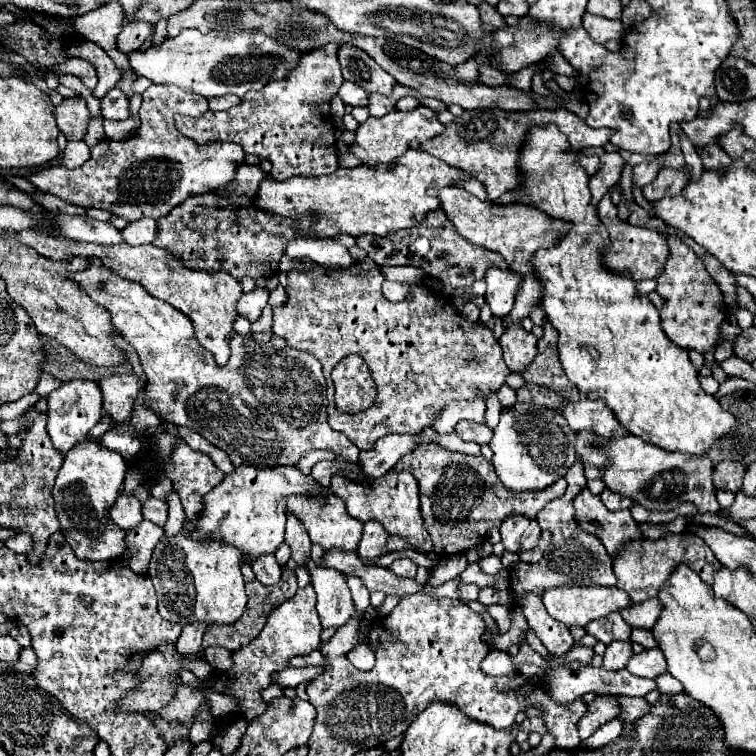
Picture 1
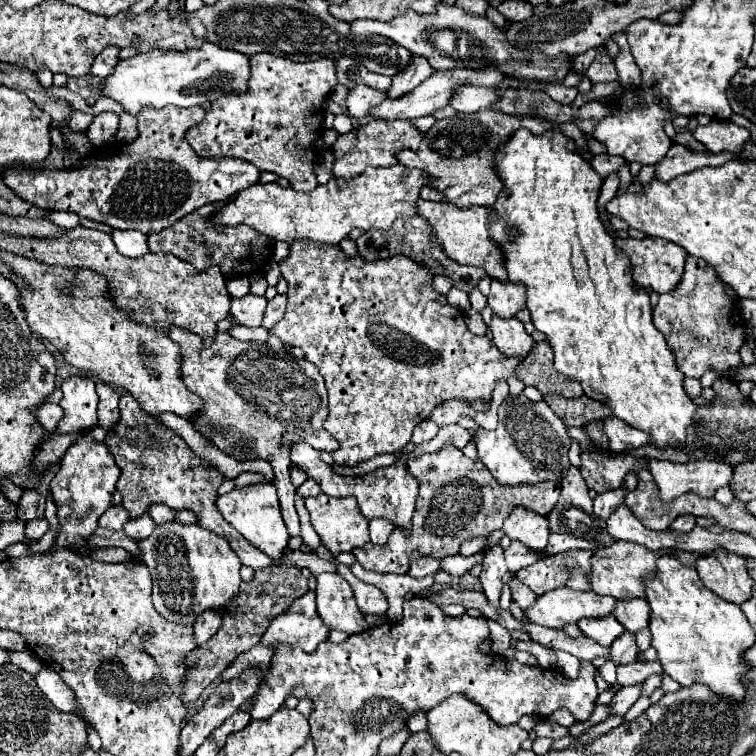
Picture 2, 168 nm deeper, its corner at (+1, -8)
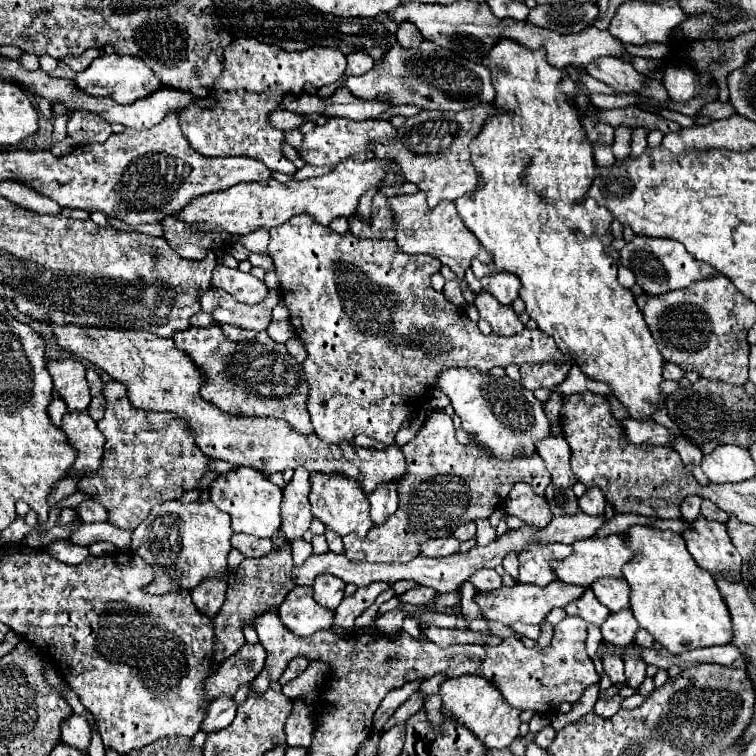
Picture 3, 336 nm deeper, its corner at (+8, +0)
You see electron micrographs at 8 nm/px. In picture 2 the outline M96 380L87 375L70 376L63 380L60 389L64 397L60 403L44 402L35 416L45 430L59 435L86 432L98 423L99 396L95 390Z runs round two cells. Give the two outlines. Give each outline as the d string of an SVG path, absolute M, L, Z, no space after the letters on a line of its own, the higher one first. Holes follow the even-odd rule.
M73 375L63 380L60 389L64 397L59 404L63 408L64 417L61 417L55 433L83 433L97 425L99 396L95 383L96 380L87 375Z
M44 402L35 411L35 416L38 422L44 426L45 430L53 434L58 427L61 417L64 417L64 412L59 403Z

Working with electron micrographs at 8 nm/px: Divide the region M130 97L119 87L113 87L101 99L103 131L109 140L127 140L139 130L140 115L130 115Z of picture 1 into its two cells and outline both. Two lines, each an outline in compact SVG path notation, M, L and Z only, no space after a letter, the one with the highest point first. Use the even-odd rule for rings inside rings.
M113 87L101 99L102 119L126 120L129 117L130 97L119 87Z
M129 115L126 120L102 119L105 137L109 140L127 140L139 130L140 115Z

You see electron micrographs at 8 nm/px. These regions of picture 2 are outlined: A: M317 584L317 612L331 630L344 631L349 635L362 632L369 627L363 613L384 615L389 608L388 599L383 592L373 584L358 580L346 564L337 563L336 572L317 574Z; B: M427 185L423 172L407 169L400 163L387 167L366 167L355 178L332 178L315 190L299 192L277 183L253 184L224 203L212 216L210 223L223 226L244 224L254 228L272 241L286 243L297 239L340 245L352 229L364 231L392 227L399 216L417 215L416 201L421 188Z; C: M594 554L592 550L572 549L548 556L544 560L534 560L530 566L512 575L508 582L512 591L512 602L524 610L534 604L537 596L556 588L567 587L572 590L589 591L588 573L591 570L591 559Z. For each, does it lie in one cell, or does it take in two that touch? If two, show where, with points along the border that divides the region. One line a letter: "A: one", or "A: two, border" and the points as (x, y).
A: two, border (336, 572), (351, 587), (356, 605), (362, 613)
B: one
C: two, border (514, 575), (526, 585), (537, 595)

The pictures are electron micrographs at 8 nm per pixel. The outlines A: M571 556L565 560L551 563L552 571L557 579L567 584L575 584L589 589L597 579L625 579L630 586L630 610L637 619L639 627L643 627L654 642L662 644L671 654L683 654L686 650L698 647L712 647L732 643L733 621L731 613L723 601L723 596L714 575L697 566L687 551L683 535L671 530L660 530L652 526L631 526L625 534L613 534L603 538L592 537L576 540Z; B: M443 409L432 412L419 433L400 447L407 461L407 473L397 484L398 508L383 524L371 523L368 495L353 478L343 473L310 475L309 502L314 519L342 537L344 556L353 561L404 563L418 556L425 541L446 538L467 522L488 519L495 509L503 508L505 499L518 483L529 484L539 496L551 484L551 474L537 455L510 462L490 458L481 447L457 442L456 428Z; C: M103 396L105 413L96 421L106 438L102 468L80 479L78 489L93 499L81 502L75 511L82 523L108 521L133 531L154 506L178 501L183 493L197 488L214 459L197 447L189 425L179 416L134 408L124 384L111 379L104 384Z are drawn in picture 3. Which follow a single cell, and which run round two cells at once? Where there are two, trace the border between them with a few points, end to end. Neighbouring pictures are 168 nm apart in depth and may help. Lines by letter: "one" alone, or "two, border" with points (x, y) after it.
A: two, border (624, 534), (626, 542), (632, 548), (634, 555), (621, 568), (622, 578)
B: two, border (374, 525), (361, 538), (353, 532), (347, 533), (342, 537)
C: two, border (93, 499), (105, 508), (108, 520)

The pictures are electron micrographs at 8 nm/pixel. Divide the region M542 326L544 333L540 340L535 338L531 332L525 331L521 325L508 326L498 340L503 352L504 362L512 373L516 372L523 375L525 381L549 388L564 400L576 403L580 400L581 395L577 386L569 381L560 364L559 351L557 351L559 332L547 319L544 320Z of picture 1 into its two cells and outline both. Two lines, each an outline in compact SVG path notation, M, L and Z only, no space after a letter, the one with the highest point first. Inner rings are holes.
M547 319L542 326L544 333L538 340L537 356L522 377L527 382L549 388L568 402L576 403L581 395L577 386L569 381L560 364L557 351L559 332Z
M511 325L505 329L498 342L507 368L512 373L524 375L537 356L538 339L521 325Z

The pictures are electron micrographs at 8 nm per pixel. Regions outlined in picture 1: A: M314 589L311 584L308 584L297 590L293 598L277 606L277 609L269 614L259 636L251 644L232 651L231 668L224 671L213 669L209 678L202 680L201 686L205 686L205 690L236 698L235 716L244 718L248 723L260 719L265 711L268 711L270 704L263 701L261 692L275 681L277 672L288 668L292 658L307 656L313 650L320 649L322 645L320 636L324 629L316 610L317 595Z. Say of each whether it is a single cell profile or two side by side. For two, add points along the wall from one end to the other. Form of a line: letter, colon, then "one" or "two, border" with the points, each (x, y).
A: one

